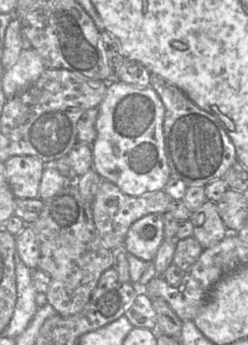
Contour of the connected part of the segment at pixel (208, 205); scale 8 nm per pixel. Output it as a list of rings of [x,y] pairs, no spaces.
[[[205,200],[203,205],[192,211],[189,220],[193,226],[193,237],[203,249],[216,245],[229,234],[217,204],[210,200]]]

